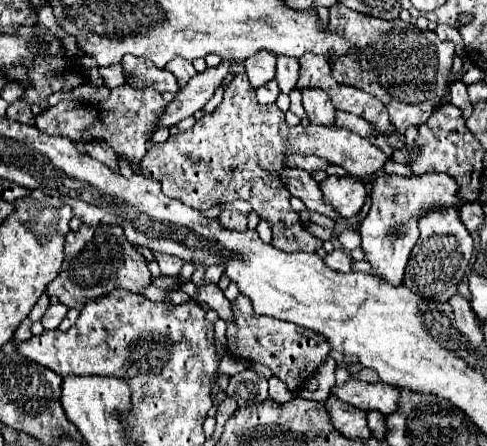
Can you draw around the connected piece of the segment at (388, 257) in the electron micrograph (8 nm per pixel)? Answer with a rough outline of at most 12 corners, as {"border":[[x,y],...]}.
{"border":[[447,174],[379,176],[361,224],[365,260],[391,286],[433,208],[461,206]]}

